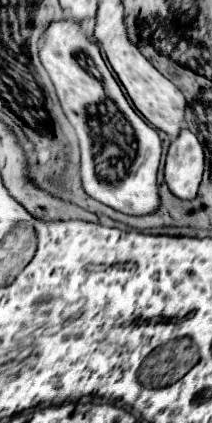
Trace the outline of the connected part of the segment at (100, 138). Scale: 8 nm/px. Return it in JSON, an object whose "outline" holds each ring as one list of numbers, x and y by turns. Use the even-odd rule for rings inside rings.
{"outline":[[68,20,52,22,44,34,40,62,56,88,64,116,78,136,80,176,86,194,124,214,150,214,158,208,156,172,162,142,156,130,134,112,106,68,98,44,96,48,94,44,96,42,90,42,78,24],[82,60,90,64,82,64]]}

